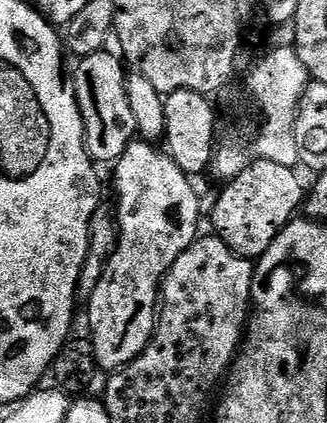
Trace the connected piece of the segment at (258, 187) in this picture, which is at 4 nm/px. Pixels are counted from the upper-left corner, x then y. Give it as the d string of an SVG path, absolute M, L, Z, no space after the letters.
M256 158L236 177L223 186L215 207L211 210L211 222L215 225L214 233L231 251L242 258L259 259L267 251L269 244L277 240L277 236L296 217L305 200L305 187L298 182L294 169L282 164L275 164L269 159Z

